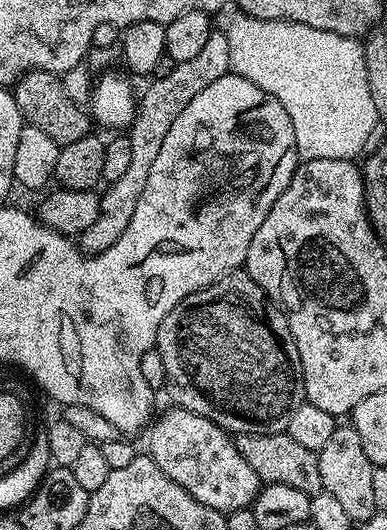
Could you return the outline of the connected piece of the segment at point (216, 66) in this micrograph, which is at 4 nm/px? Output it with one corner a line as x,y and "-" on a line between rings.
212,31
208,35
208,43
196,59
180,61
176,71
171,71
164,79
153,79
146,90
141,90
136,101
134,121
131,123
128,136
132,143
132,160
128,162
128,168
120,179
109,182
101,190
100,215
96,215
96,223
88,227
88,231
80,234
80,245
87,254
93,255
112,247
120,235
124,235
124,227
132,223
132,211
136,211
136,203
140,199
140,191
144,191
144,183
148,183
148,171
152,171
152,163
156,159
160,147
164,143
164,135
172,127
176,115
192,103
195,95
200,95
204,87
208,87
215,79
220,79
230,72
230,60
228,59
228,39
225,32

